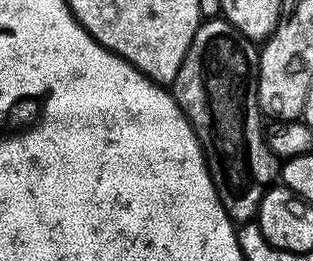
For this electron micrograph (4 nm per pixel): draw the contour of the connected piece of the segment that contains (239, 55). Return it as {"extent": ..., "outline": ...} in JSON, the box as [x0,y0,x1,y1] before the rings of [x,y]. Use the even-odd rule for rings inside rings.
{"extent":[170,18,278,222],"outline":[[[208,18],[194,34],[182,70],[178,70],[170,85],[172,95],[200,140],[218,198],[233,222],[251,221],[262,198],[278,180],[278,158],[268,148],[266,124],[256,97],[259,78],[257,45],[228,20]]]}

